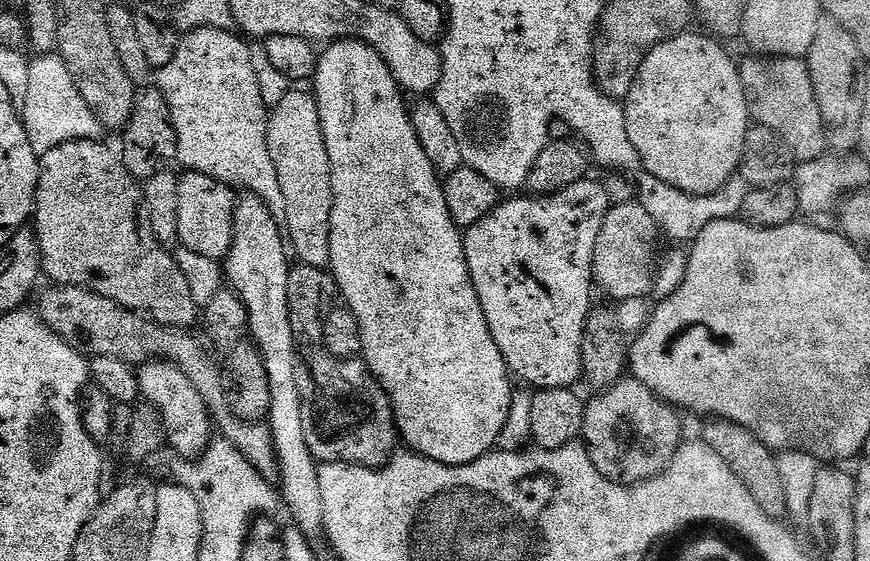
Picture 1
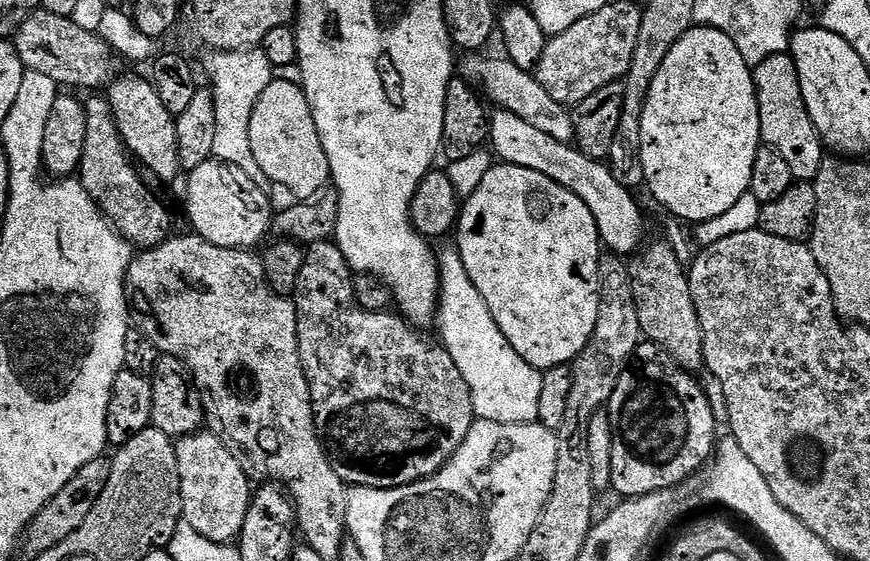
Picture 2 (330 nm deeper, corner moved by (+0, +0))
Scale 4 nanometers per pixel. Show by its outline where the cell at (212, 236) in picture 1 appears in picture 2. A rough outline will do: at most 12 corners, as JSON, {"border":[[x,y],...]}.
{"border":[[238,165],[187,173],[191,231],[252,250],[269,235],[269,193]]}

